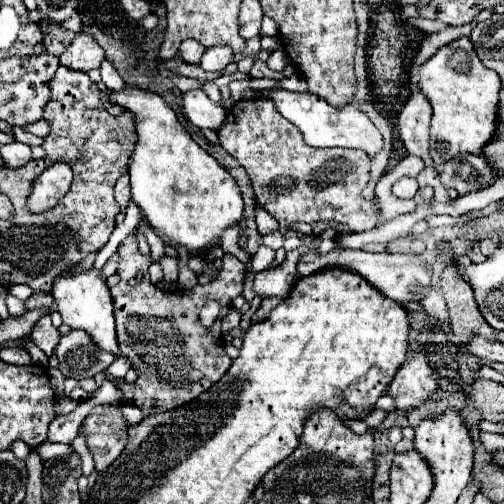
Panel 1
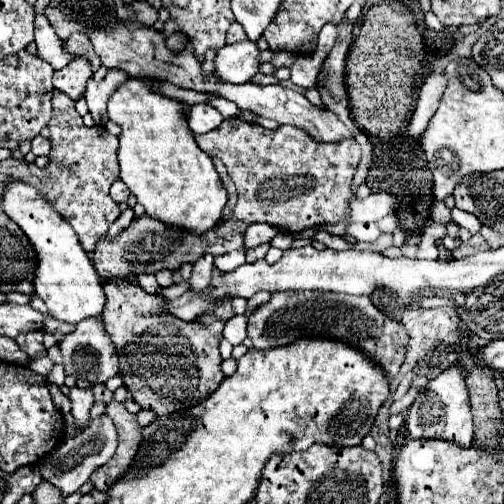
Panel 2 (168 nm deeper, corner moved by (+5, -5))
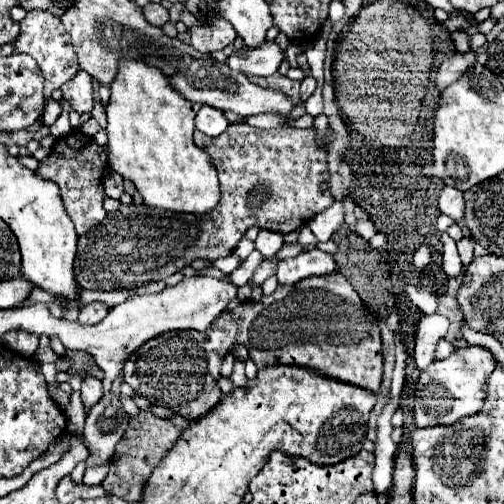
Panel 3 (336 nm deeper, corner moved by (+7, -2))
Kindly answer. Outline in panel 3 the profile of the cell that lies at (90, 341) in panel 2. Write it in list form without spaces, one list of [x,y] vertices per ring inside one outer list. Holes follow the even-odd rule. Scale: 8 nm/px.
[[[89,303],[89,305],[83,305],[81,307],[81,313],[79,313],[79,323],[81,325],[95,325],[107,313],[109,313],[109,307],[105,303]]]

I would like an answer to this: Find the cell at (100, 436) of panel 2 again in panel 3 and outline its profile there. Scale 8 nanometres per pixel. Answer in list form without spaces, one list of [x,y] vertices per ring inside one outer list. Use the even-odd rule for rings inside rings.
[[[103,395],[97,405],[87,413],[85,421],[85,443],[89,457],[85,467],[101,467],[111,461],[115,445],[123,437],[127,427],[127,413],[119,401],[119,395]]]

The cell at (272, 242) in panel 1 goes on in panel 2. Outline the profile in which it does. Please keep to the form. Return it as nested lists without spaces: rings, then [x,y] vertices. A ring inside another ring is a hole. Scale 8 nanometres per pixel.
[[[279,232],[273,240],[271,240],[271,244],[275,246],[275,248],[281,248],[281,250],[289,250],[291,248],[291,244],[293,244],[293,240],[295,240],[295,236],[293,234],[287,234],[287,232]]]

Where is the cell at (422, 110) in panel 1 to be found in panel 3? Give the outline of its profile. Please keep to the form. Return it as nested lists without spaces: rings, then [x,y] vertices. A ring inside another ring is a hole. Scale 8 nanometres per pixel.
[[[467,51],[467,53],[455,53],[453,57],[445,59],[441,63],[441,67],[437,69],[437,89],[443,93],[453,81],[459,79],[459,75],[463,75],[471,65],[475,63],[475,53],[473,51]]]

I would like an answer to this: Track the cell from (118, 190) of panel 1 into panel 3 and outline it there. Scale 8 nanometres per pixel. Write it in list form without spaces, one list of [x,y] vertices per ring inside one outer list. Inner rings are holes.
[[[109,171],[105,175],[105,195],[111,199],[119,199],[123,195],[123,177]]]

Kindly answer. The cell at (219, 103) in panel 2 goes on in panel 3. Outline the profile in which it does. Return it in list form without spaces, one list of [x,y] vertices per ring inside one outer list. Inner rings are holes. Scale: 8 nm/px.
[[[121,61],[119,73],[111,83],[111,99],[107,103],[107,157],[109,167],[115,173],[135,183],[145,205],[165,211],[203,215],[219,203],[221,191],[215,165],[211,157],[193,143],[193,119],[199,109],[201,103],[193,103],[179,97],[177,91],[165,79],[165,75],[155,67],[149,67],[143,61]]]

